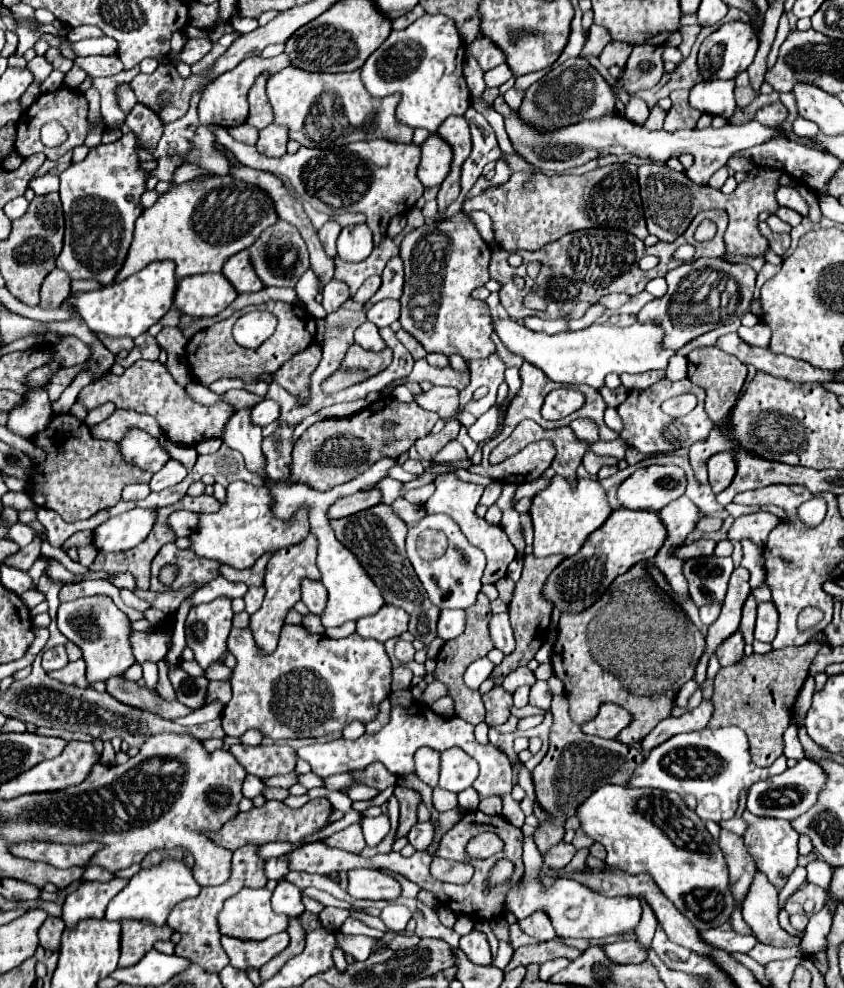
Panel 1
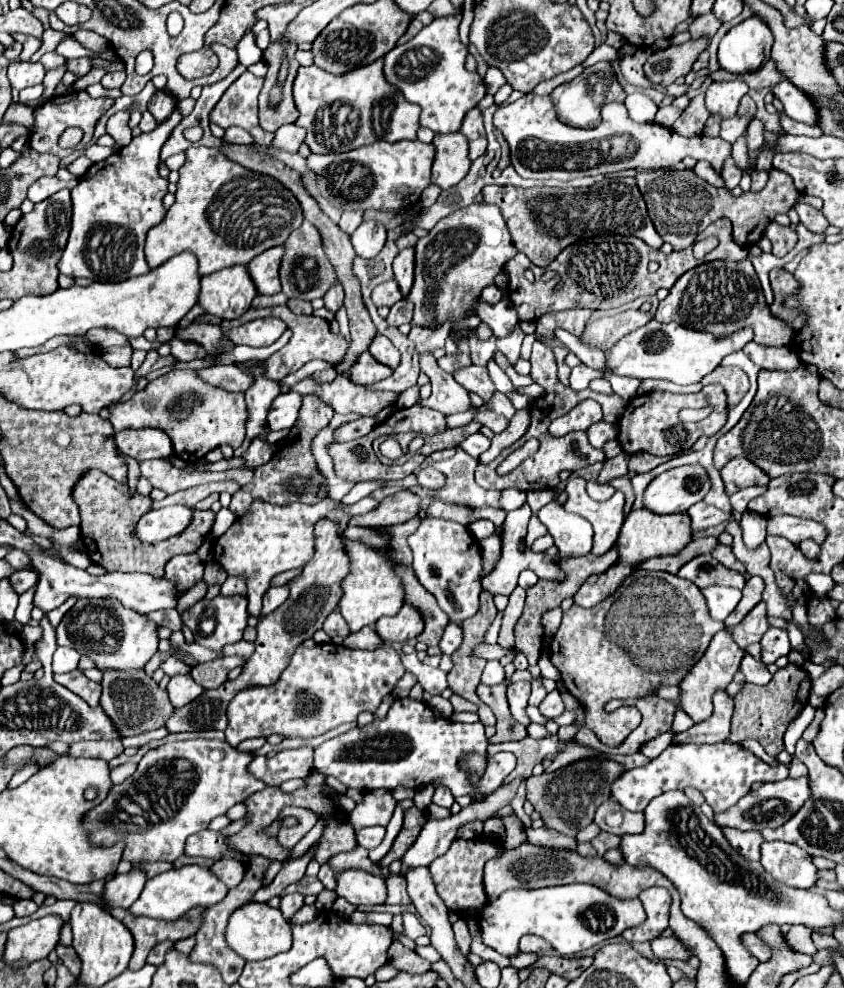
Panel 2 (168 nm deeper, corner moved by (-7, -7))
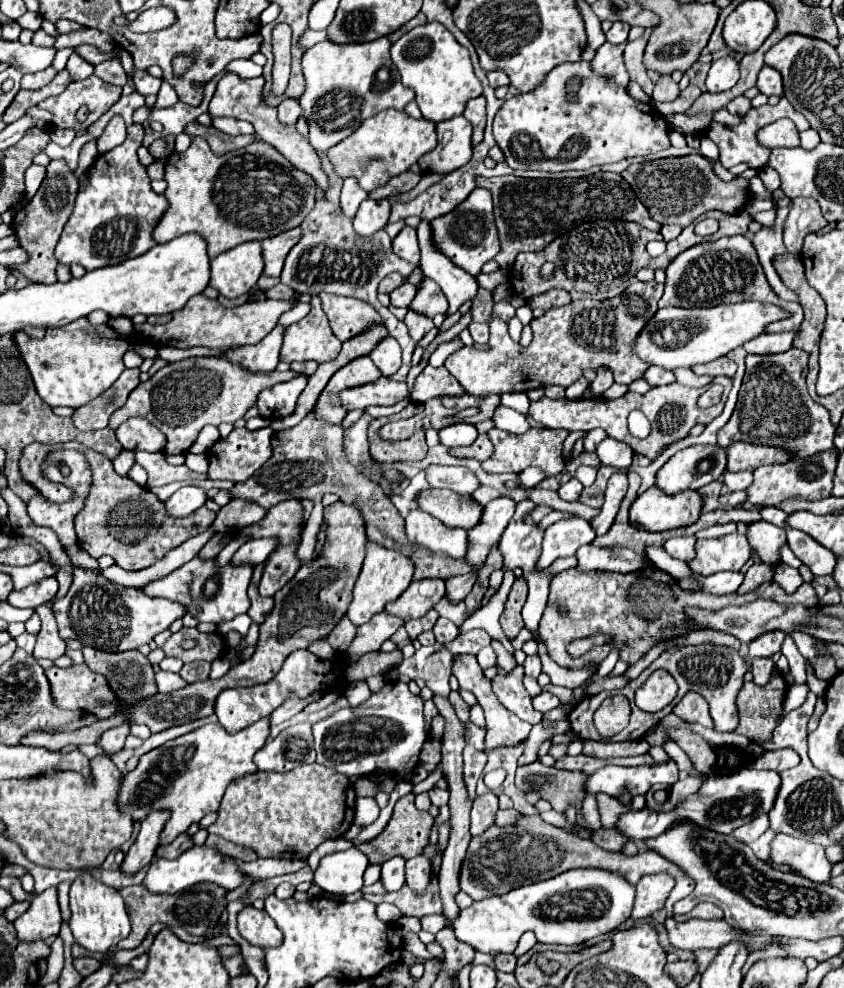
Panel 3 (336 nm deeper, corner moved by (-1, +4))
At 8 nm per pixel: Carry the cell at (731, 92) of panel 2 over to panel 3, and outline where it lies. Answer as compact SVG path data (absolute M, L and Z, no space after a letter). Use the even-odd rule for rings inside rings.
M727 55L711 63L709 75L707 75L707 91L709 93L719 93L735 87L739 81L739 63L735 57Z

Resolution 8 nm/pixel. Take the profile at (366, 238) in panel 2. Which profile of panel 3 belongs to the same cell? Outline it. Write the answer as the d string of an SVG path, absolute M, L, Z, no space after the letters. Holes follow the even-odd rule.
M365 199L353 219L353 227L359 235L373 235L375 231L383 229L389 221L391 213L391 203L389 199Z

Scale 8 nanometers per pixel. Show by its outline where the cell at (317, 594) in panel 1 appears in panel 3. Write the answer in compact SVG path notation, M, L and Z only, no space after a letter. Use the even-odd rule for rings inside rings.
M343 617L337 625L335 625L335 629L329 633L329 637L327 637L327 641L331 643L331 647L335 649L335 651L347 651L349 649L349 645L351 645L351 641L355 639L355 633L357 633L357 627L349 621L349 617Z

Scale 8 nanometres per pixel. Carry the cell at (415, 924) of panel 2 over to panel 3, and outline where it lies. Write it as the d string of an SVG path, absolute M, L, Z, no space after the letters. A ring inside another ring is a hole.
M573 869L553 879L513 889L501 897L495 895L485 901L475 901L471 907L461 909L453 921L441 913L423 917L421 925L433 935L443 927L453 927L455 937L461 943L495 957L499 953L513 953L525 931L533 931L537 941L547 945L585 943L627 921L633 911L633 901L635 887L619 873L605 869Z

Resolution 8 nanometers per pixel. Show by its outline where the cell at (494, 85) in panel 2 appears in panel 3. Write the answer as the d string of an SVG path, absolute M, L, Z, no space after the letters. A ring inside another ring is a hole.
M489 71L487 77L489 77L489 85L491 85L493 89L509 85L509 77L507 77L503 71Z

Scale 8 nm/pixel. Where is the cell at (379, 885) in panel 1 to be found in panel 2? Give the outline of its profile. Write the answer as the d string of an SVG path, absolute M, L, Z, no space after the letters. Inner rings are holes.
M345 870L337 878L337 896L343 896L347 902L361 904L385 904L387 886L381 876L373 876L361 870Z

